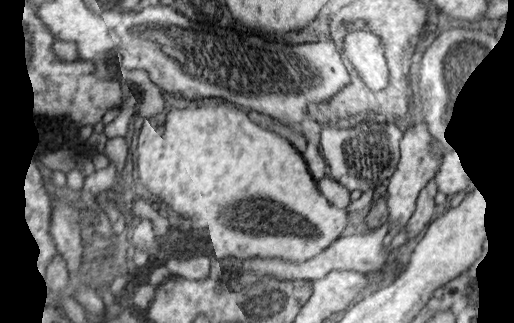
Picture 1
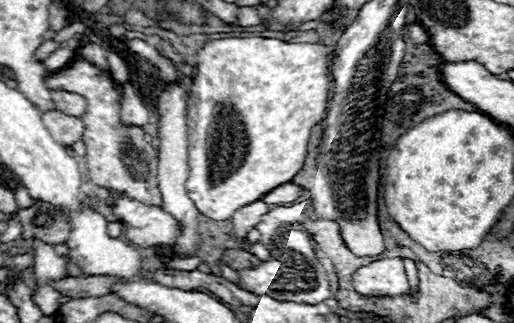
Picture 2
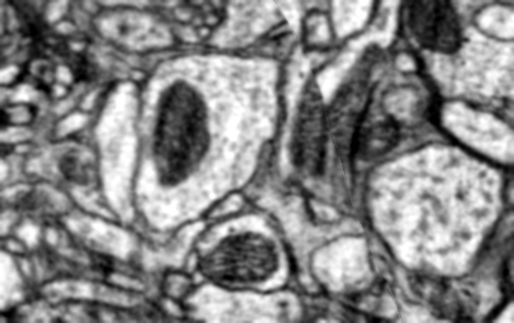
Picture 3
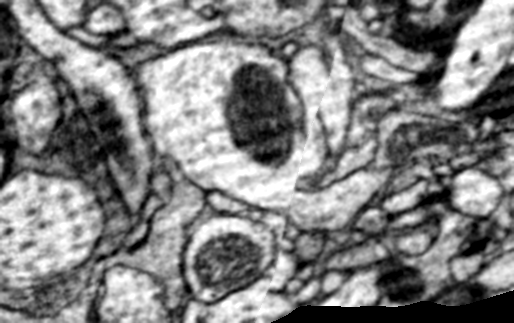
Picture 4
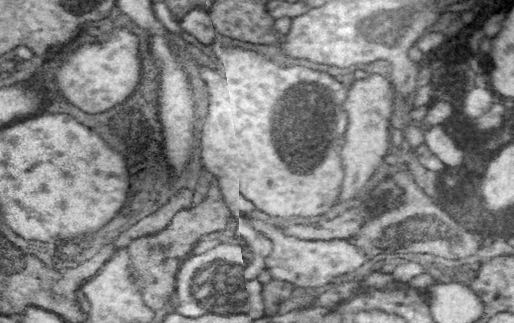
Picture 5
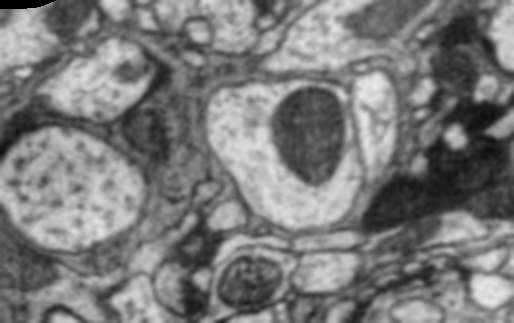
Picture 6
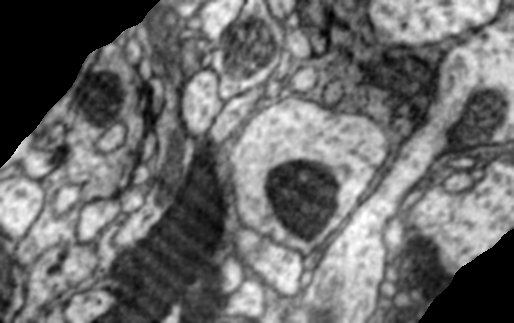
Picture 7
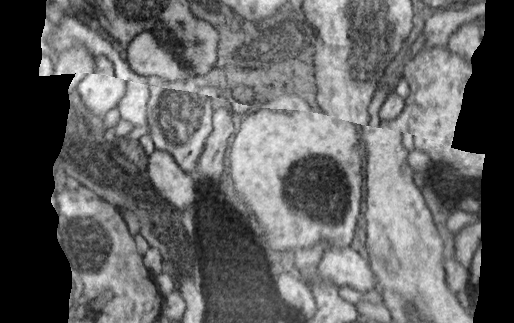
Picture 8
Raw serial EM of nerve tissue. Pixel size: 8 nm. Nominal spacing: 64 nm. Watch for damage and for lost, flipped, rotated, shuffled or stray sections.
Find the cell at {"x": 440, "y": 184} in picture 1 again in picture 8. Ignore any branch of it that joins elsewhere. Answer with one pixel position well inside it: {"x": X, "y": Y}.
{"x": 103, "y": 85}

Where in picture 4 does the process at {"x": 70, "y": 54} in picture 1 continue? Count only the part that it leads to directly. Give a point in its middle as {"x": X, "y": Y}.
{"x": 104, "y": 19}

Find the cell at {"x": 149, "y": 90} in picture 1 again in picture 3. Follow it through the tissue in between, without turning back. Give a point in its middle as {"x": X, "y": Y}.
{"x": 350, "y": 9}

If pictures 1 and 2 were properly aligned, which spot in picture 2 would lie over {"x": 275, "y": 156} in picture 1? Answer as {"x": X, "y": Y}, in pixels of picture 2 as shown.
{"x": 284, "y": 157}

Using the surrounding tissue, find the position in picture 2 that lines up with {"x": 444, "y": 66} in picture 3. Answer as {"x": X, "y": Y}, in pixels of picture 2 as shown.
{"x": 456, "y": 37}

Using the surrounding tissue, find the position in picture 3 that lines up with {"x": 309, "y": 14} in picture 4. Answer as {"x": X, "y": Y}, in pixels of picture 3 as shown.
{"x": 105, "y": 42}

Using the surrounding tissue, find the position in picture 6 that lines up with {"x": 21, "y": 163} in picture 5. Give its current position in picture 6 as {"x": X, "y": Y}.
{"x": 34, "y": 183}

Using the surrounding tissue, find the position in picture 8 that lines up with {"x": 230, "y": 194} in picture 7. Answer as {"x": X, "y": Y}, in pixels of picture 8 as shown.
{"x": 247, "y": 234}

